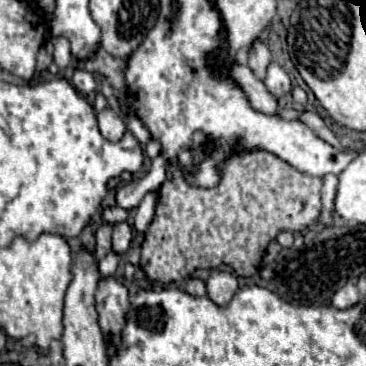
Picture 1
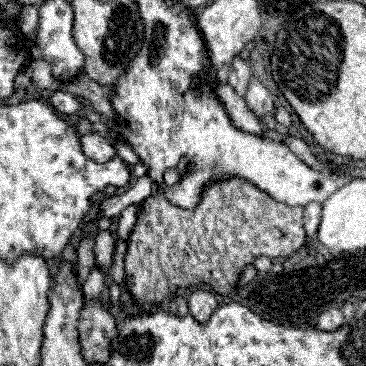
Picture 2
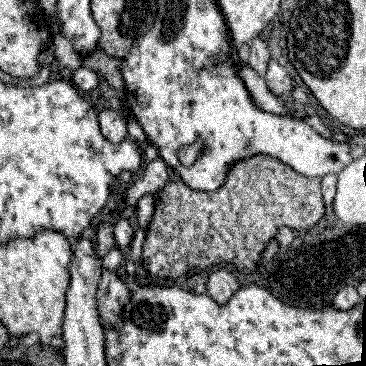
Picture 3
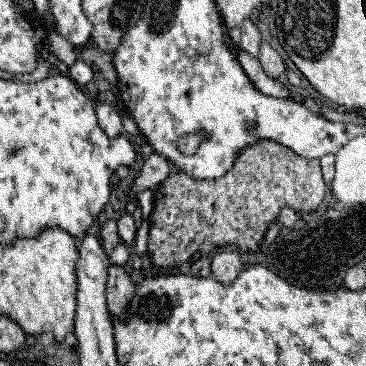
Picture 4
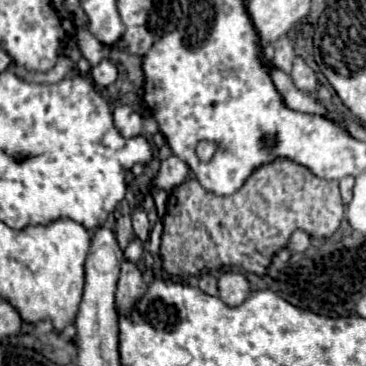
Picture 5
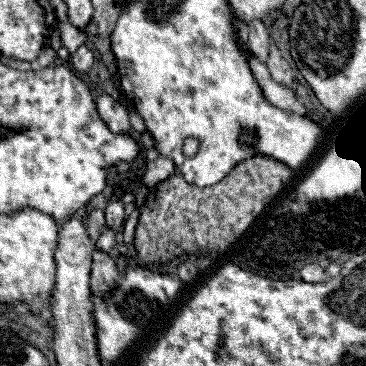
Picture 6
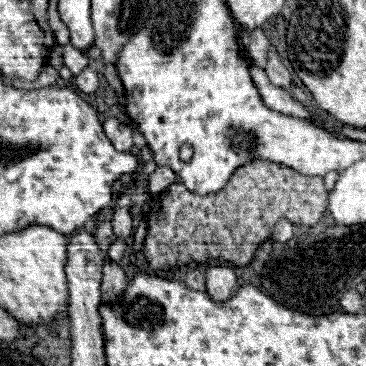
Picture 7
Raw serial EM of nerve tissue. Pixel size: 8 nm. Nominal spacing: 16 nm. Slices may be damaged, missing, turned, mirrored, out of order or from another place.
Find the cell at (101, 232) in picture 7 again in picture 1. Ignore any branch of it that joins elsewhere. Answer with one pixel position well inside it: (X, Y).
(104, 235)

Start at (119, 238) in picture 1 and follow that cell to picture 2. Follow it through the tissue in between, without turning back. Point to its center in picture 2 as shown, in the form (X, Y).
(104, 248)

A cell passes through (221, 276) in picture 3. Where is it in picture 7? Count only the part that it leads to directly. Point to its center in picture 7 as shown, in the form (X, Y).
(220, 281)

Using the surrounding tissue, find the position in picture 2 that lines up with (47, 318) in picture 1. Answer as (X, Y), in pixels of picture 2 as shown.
(24, 350)

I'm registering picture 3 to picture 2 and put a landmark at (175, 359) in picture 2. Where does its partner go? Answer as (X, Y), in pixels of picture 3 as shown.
(190, 336)

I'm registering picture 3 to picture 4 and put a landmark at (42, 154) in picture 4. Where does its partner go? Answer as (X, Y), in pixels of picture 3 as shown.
(36, 163)

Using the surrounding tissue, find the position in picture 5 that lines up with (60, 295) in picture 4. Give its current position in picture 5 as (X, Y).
(64, 286)

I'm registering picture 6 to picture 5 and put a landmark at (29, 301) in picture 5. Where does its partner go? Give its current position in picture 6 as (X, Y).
(2, 287)

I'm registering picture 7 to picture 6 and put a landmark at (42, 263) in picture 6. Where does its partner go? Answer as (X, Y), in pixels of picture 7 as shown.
(55, 281)

